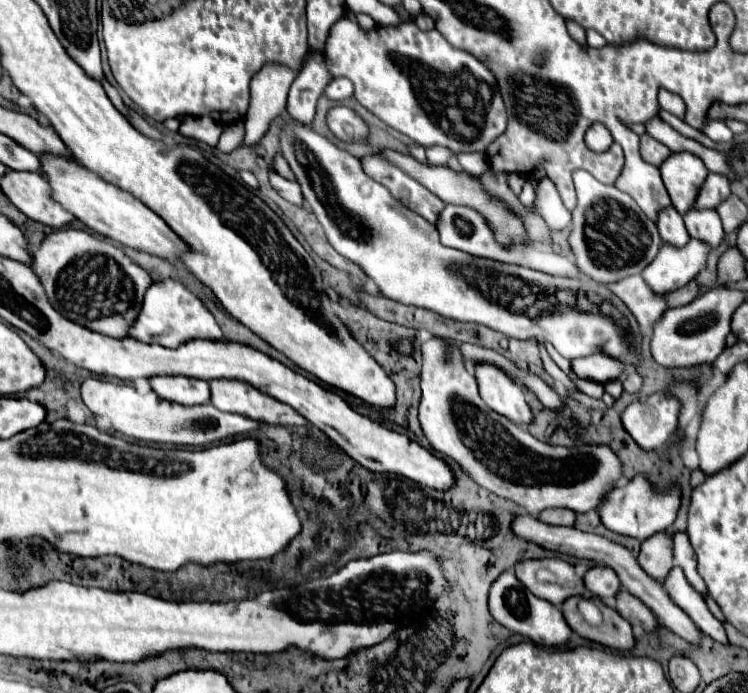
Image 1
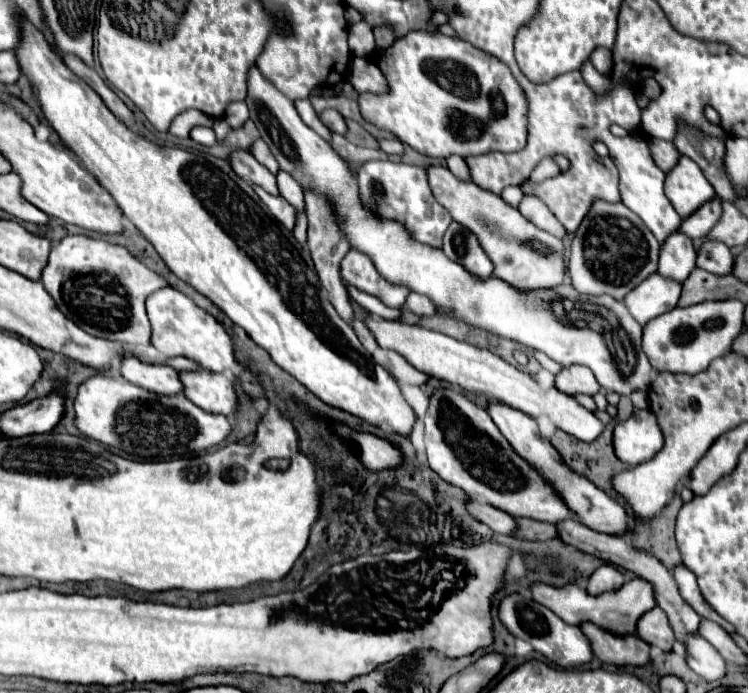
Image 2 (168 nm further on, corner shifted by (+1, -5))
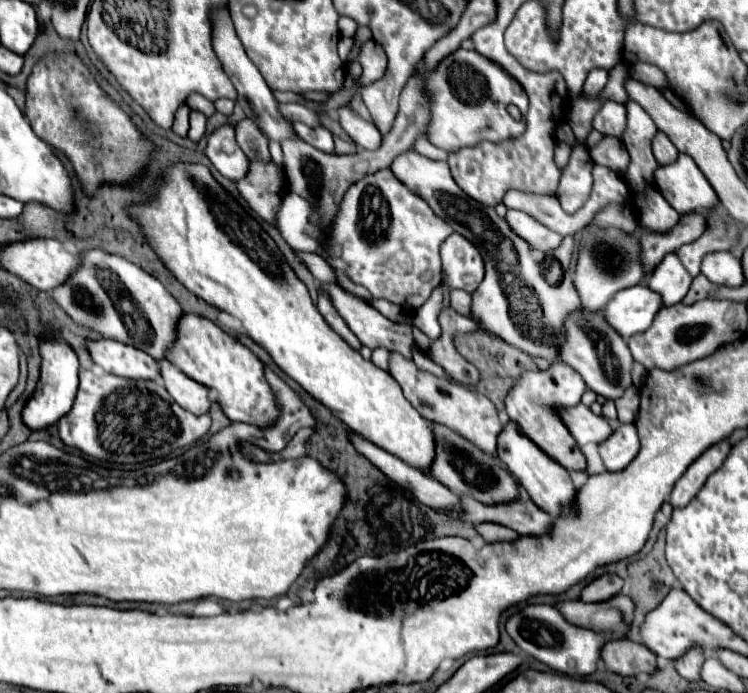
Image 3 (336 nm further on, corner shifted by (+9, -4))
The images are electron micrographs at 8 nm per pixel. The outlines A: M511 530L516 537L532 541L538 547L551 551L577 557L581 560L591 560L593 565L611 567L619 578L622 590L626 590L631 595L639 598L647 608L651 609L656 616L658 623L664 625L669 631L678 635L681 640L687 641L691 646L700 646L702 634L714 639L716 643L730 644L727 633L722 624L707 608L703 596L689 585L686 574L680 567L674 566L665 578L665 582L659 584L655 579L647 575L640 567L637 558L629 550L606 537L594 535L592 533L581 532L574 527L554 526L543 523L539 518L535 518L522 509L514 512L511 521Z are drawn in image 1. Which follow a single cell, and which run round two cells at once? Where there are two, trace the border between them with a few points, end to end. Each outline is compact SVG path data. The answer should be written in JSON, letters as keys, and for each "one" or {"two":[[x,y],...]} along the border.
{"A":{"two":[[662,583],[662,587],[668,596],[702,633]]}}

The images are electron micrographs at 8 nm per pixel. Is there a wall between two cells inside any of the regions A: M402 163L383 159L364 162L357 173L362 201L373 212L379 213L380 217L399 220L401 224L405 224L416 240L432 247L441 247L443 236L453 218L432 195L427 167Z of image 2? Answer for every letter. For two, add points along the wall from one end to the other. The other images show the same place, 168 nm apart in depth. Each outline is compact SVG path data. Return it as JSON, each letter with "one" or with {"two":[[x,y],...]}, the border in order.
{"A":"one"}

